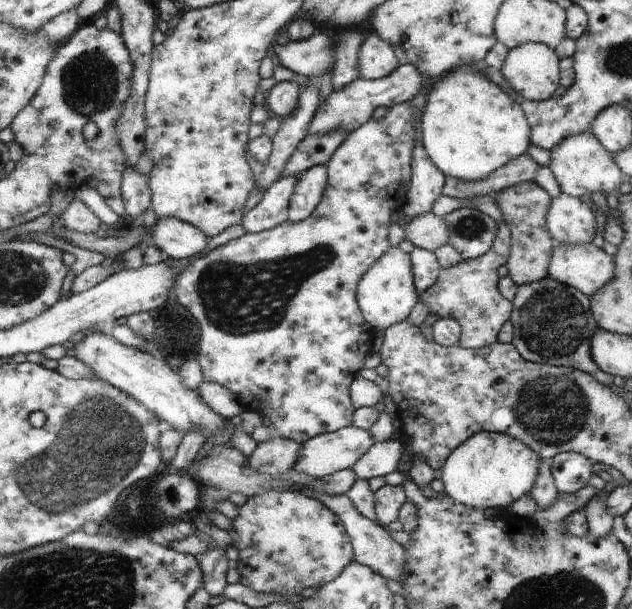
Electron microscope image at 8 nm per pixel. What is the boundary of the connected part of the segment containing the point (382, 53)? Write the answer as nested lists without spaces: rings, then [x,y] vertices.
[[[370,32],[360,49],[360,78],[374,81],[392,75],[400,67],[400,59],[387,40]]]

